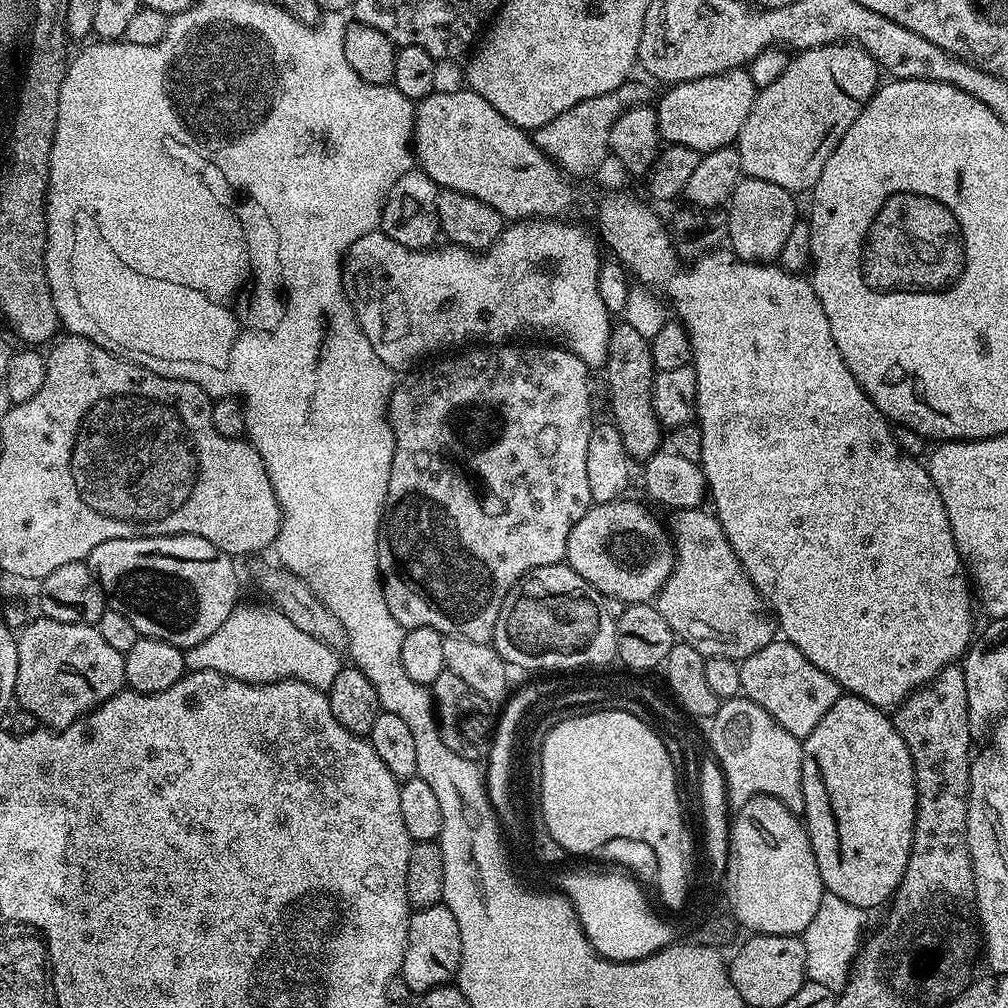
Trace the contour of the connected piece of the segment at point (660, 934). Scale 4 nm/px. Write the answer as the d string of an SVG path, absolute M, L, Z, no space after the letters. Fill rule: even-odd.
M616 870L608 871L612 872L572 872L565 878L562 888L563 895L567 896L568 901L574 906L580 924L584 927L586 938L592 943L594 950L607 960L626 961L641 960L667 948L668 929L656 920L657 909L653 905L648 905L642 890L644 888L631 875L621 874Z

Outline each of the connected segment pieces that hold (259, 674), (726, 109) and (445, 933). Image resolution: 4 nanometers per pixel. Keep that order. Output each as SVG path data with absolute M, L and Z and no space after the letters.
M237 606L198 646L184 652L184 666L188 672L214 670L223 676L238 678L247 684L269 684L279 680L301 680L310 686L327 690L338 678L342 661L337 649L318 642L311 634L306 634L286 618L286 614L271 606L264 608L244 608Z
M744 68L671 85L660 104L655 105L661 141L690 146L690 150L701 154L729 147L742 130L742 122L750 118L757 91Z
M443 902L429 908L415 909L408 917L406 954L399 975L406 978L406 986L414 994L429 992L457 979L462 958L462 934L458 934L458 922Z

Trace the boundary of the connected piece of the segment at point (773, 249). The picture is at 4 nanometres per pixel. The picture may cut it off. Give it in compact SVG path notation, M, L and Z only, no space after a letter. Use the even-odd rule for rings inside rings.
M741 179L726 205L728 214L728 239L731 251L744 260L772 262L779 257L780 251L790 235L790 230L798 220L796 214L797 197L774 182Z

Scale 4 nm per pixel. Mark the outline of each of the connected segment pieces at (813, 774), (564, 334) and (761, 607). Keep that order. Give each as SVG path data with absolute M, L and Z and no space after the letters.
M841 694L834 702L834 706L826 710L822 722L818 722L818 726L814 726L814 730L810 730L810 734L803 737L802 743L804 745L802 750L802 794L804 795L802 819L808 829L808 837L812 840L814 858L818 862L818 874L822 878L826 891L865 910L876 908L879 904L887 905L895 897L896 887L902 882L908 865L916 817L916 775L906 742L902 742L898 730L892 725L889 713L885 709L876 708L860 696Z
M560 218L517 220L509 223L504 233L489 248L483 250L455 246L437 247L435 250L407 248L394 242L394 238L379 230L358 238L349 246L348 253L344 256L344 292L348 295L350 306L358 318L362 334L366 334L366 338L370 338L370 346L374 346L374 354L378 354L378 358L382 358L382 362L386 362L386 366L391 368L393 373L404 374L424 362L419 360L424 360L427 356L439 357L441 354L448 354L465 346L499 346L505 342L515 341L517 339L515 336L557 336L560 339L557 341L562 342L563 347L569 352L582 358L582 362L588 365L589 369L596 370L599 364L601 367L608 358L610 334L614 323L613 317L606 310L601 296L598 295L598 270L602 263L602 255L600 256L599 250L596 249L598 240L593 233L592 237L586 229L579 228L576 224L563 224L564 222Z
M698 507L671 513L670 539L676 553L676 565L672 568L670 578L655 596L654 603L662 618L666 618L666 626L670 626L673 637L694 646L694 650L698 650L698 654L705 658L724 656L727 660L739 662L777 639L778 625L760 591L754 582L750 582L715 515L711 511L704 511L703 507Z

